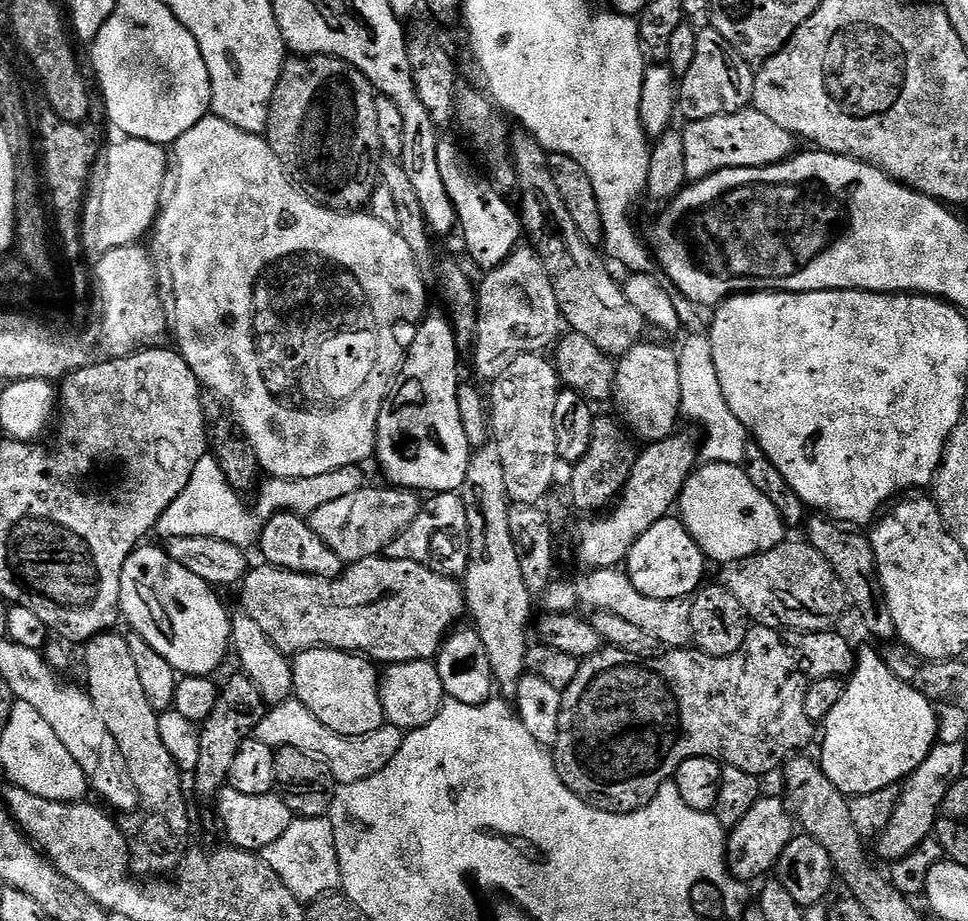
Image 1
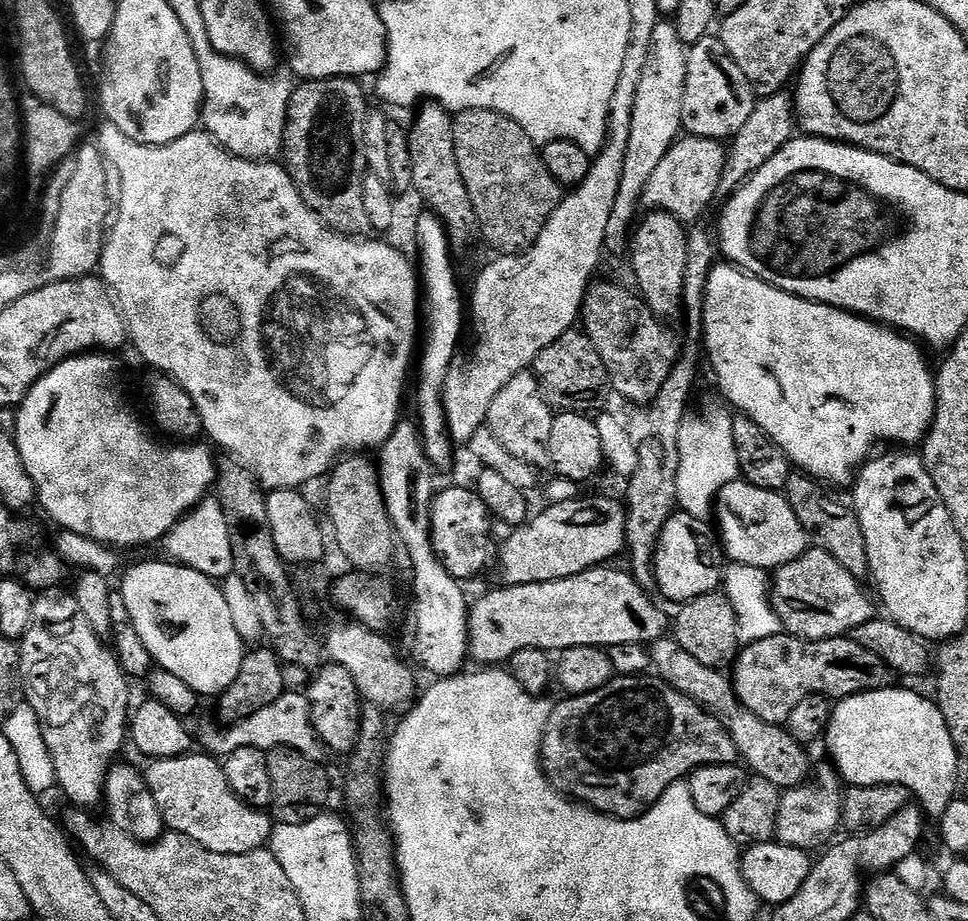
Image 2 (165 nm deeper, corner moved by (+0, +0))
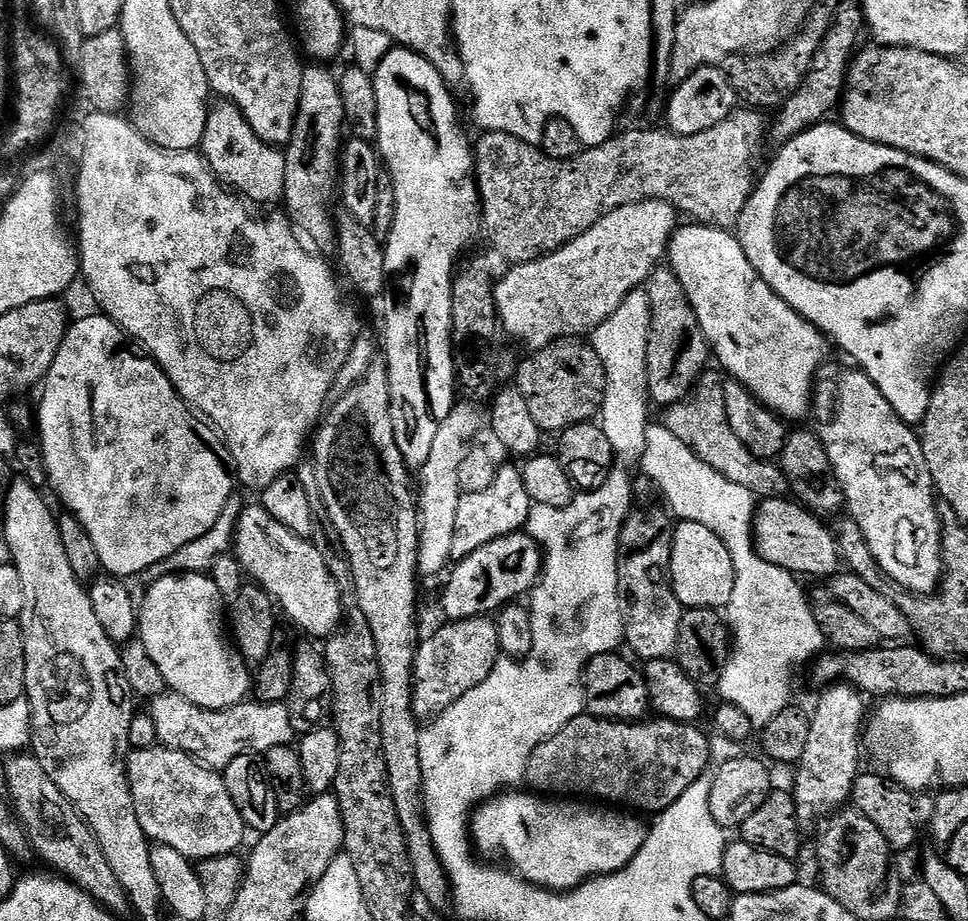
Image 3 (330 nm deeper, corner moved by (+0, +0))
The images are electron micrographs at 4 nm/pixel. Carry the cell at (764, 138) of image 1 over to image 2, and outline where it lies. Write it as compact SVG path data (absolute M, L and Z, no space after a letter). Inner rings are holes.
M681 135L672 148L658 162L658 170L650 174L650 182L644 191L643 207L648 210L672 212L679 220L696 220L708 208L712 199L717 199L722 170L728 153L718 140L702 136Z

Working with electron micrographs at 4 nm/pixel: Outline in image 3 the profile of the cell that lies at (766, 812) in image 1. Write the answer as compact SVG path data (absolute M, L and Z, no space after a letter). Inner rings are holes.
M843 682L825 687L821 692L824 693L816 709L810 712L810 742L806 742L806 750L795 769L796 809L800 823L804 826L814 823L819 816L827 817L843 809L852 799L852 788L862 768L860 748L862 752L862 729L866 724L864 693L852 684Z

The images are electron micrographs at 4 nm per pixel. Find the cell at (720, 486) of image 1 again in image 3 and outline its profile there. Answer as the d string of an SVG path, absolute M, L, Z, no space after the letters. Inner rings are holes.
M765 499L756 509L754 539L757 554L766 562L785 568L787 572L800 578L805 578L804 576L831 577L837 571L837 537L833 533L831 536L827 526L824 525L827 523L817 518L807 508L791 499L788 499L789 501L780 499Z

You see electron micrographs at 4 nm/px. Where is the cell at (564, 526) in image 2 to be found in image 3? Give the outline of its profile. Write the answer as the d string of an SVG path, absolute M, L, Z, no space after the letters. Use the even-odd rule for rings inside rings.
M527 531L511 532L474 550L474 554L459 560L455 567L447 573L448 585L444 588L444 612L448 615L445 617L452 622L488 616L527 597L540 578L542 549Z

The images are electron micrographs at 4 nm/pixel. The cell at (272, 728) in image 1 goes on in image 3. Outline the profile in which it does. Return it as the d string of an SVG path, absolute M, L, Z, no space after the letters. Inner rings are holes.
M168 690L163 696L151 697L150 704L150 715L157 728L157 741L163 747L185 752L206 767L217 770L228 768L230 762L239 756L263 754L274 746L291 745L297 735L287 703L284 702L245 702L222 710L209 710L194 706L194 702Z

